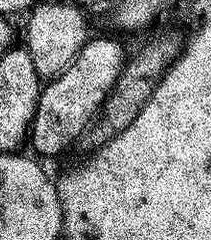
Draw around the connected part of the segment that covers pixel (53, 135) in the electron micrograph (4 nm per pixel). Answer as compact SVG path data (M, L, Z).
M100 36L97 40L96 37L89 38L72 65L41 87L30 133L31 151L37 157L56 156L79 141L82 130L86 130L90 118L94 118L98 106L102 106L106 94L124 69L125 59L126 51L118 41L108 36Z

